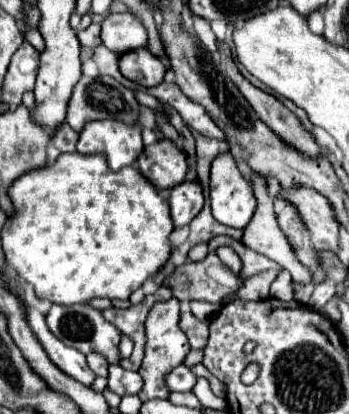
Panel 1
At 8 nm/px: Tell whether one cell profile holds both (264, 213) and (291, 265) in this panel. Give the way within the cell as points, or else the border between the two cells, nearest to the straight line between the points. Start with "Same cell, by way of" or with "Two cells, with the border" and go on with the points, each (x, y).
Same cell, by way of (275, 239)

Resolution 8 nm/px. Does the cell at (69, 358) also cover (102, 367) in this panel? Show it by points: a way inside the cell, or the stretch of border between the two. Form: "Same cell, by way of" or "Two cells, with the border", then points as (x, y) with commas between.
Two cells, with the border (86, 355), (88, 366), (94, 371), (94, 374), (96, 374), (97, 377)

